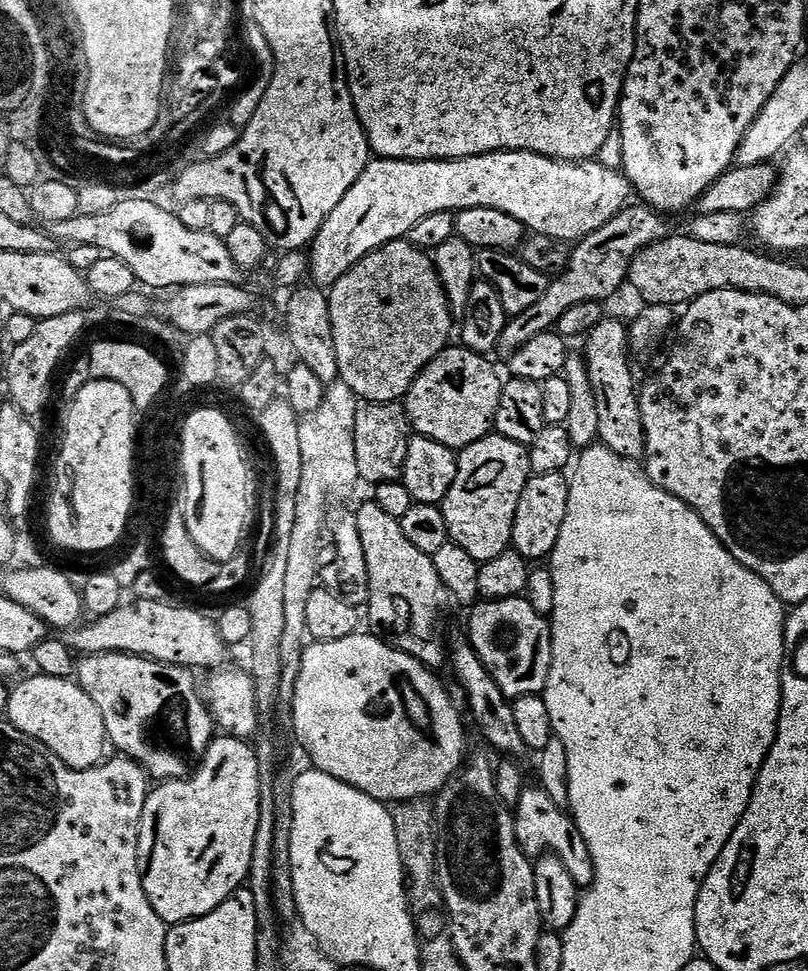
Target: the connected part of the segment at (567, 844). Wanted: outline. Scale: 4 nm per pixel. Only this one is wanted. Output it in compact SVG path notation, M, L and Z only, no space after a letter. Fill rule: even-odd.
M524 788L514 807L514 834L518 834L518 846L522 846L529 858L554 855L560 859L562 866L566 866L566 870L570 870L577 888L591 888L596 871L594 858L590 858L590 846L586 846L586 838L582 838L575 820L561 805L554 802L554 798L550 798L550 794L546 794L544 788Z

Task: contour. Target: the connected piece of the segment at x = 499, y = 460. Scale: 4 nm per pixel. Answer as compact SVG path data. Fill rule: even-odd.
M489 434L459 449L458 474L442 505L449 541L462 546L462 550L480 565L509 551L512 548L514 510L518 510L518 498L522 498L522 490L526 490L526 482L533 475L528 448L510 442L505 436Z

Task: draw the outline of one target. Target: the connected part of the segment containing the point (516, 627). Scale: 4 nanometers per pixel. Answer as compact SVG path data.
M519 596L509 600L484 600L477 603L471 612L466 635L494 682L498 682L502 694L509 698L541 695L552 661L552 626L549 617L545 613L543 616L528 598Z

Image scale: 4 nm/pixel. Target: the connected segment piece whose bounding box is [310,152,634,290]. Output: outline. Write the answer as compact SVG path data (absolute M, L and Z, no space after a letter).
M487 152L481 156L467 156L461 160L386 160L372 158L369 159L368 164L362 170L358 182L354 182L354 186L350 186L350 190L346 190L346 198L342 198L342 202L338 202L338 206L334 206L334 214L330 214L330 218L326 218L326 222L322 222L322 230L318 230L318 234L312 239L310 245L310 253L312 252L311 283L321 290L331 289L332 285L338 282L338 278L342 278L342 274L346 274L354 265L362 262L362 258L366 258L366 254L370 254L395 240L405 239L408 232L414 230L414 226L418 226L418 222L422 222L422 218L427 218L430 214L438 214L439 212L458 213L462 210L470 210L474 206L486 206L494 210L502 210L502 214L510 214L510 218L518 218L518 222L522 222L529 233L548 235L550 238L567 242L579 242L584 237L602 230L602 226L606 226L606 222L613 220L623 208L629 207L633 196L632 184L623 171L607 169L606 166L600 164L599 159L555 160L549 156L534 154L533 152Z

